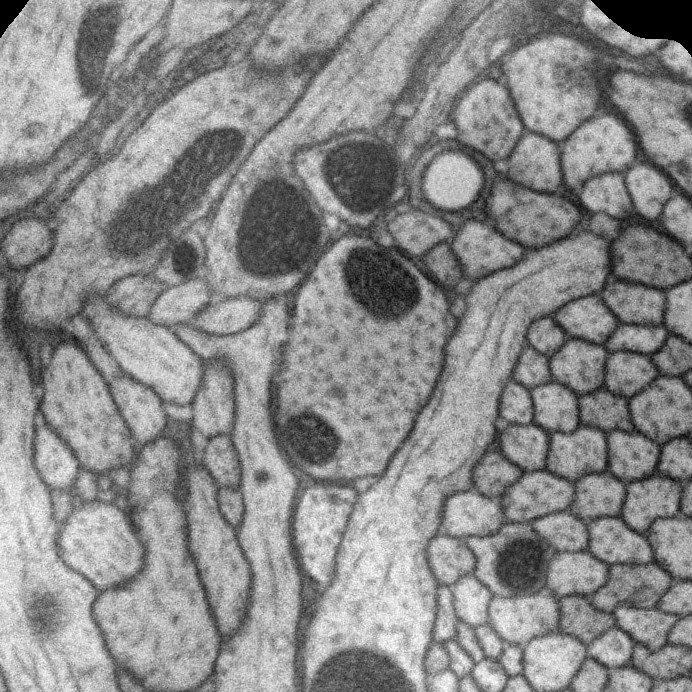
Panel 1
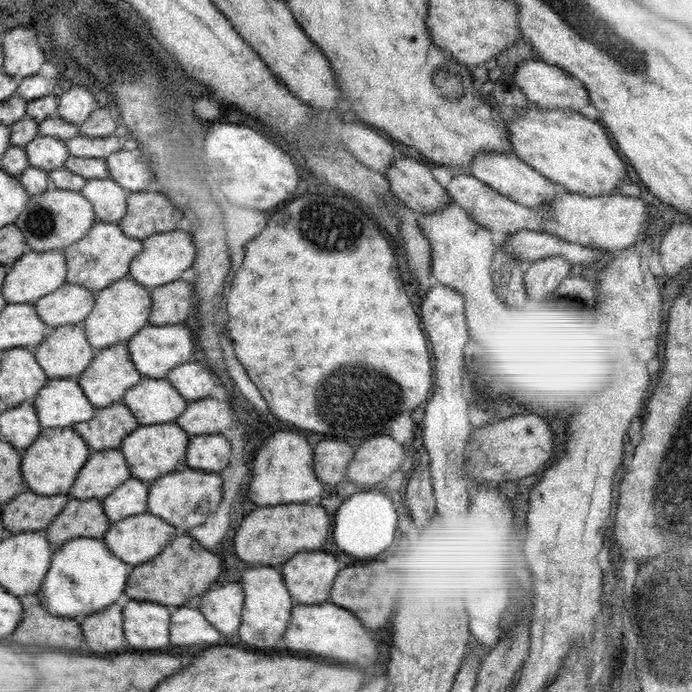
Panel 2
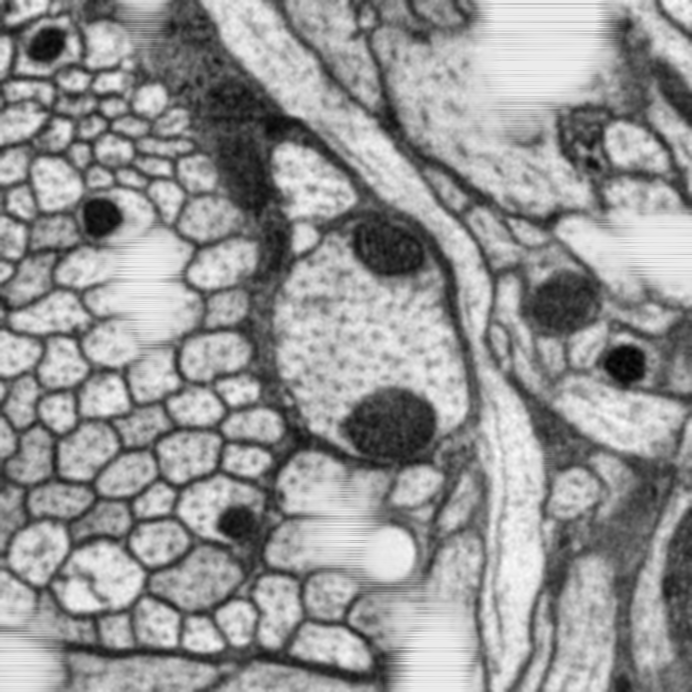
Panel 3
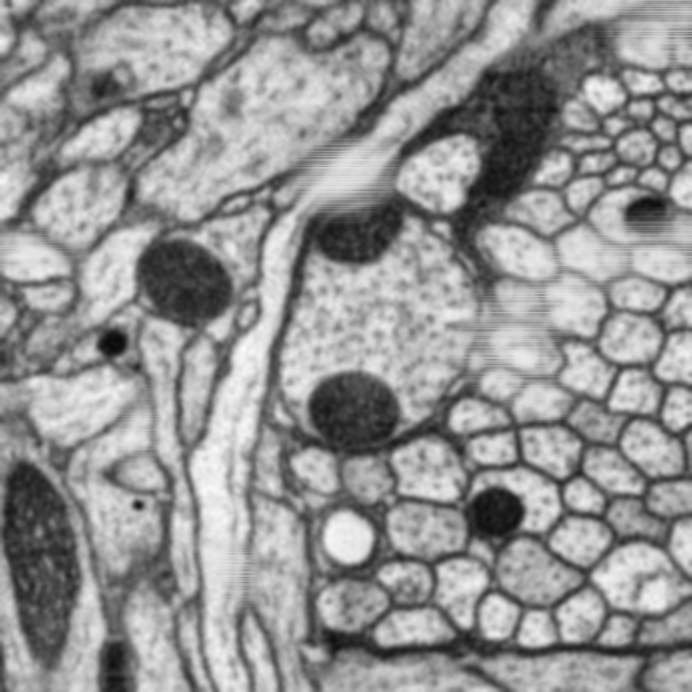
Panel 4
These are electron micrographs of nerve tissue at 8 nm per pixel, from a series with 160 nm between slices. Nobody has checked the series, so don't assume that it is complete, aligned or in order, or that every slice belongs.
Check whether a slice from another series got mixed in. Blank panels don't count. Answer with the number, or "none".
none

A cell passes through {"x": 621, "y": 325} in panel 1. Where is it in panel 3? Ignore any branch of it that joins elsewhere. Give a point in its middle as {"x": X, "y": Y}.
{"x": 159, "y": 501}

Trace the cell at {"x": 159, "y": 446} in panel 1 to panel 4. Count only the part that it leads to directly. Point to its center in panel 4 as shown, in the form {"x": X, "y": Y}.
{"x": 278, "y": 103}

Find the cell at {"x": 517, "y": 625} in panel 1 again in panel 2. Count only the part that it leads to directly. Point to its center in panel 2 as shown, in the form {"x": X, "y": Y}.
{"x": 51, "y": 221}

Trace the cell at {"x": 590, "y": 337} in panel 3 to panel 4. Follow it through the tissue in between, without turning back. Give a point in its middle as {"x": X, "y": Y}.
{"x": 160, "y": 340}

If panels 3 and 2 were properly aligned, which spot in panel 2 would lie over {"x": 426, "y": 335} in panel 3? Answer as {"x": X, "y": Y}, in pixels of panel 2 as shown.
{"x": 381, "y": 306}

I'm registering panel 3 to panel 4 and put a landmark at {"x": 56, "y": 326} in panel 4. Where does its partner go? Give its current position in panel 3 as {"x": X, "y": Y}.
{"x": 690, "y": 352}

